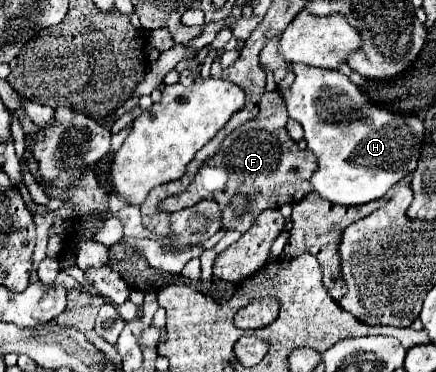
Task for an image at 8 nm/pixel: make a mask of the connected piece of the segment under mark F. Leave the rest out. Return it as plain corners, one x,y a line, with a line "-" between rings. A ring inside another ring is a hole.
266,91
260,99
260,113
256,119
242,123
236,127
220,145
220,151
216,151
210,161
202,163
198,169
198,175
190,183
182,195
172,195
170,199
162,201
162,211
182,211
190,205
196,205
204,199
216,201
222,207
222,229
234,229
240,233
246,233
252,225
252,213
258,215
264,209
278,209
284,203
296,203
306,193
312,191
310,187
310,175
316,169
316,157
312,151
300,151
296,141
286,131
288,111
284,105
284,99
278,91
-
236,193
246,193
250,199
250,213
248,215
234,215
232,209
228,209
230,199

